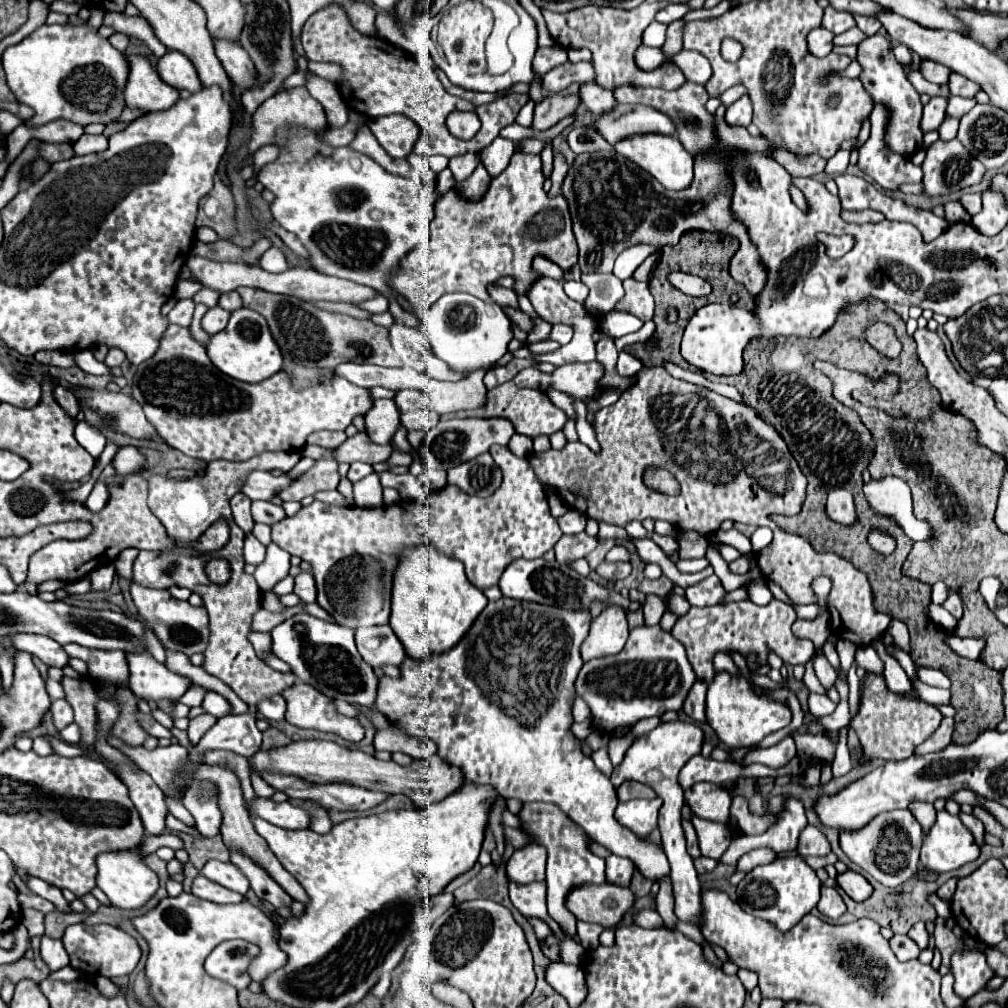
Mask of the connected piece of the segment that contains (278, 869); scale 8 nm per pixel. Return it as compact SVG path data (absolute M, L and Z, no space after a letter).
M202 765L196 775L192 775L192 781L194 779L212 779L218 789L220 789L220 811L224 815L224 827L222 827L222 837L224 837L224 843L228 849L236 849L236 851L244 851L244 855L252 855L252 859L256 859L256 863L260 863L270 875L272 879L276 879L276 883L280 883L280 887L292 897L292 899L298 899L302 901L304 905L308 903L306 899L306 893L304 889L300 887L300 883L296 883L296 879L292 879L292 875L286 873L286 869L280 865L280 861L276 859L276 855L270 851L268 843L254 831L252 827L252 821L250 821L250 815L248 815L248 809L244 805L244 799L242 799L242 789L240 789L240 779L236 777L236 773L232 771L232 767L228 765Z

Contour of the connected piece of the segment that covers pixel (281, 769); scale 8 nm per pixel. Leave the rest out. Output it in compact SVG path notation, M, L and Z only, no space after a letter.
M294 741L286 747L270 749L270 751L258 751L254 755L254 767L258 773L272 769L278 773L298 775L306 781L314 783L352 783L358 787L366 787L372 791L386 791L386 793L402 793L408 795L415 808L424 809L432 803L442 801L446 795L454 793L458 787L464 785L464 771L460 767L454 767L452 763L444 763L438 755L432 759L412 761L410 765L402 767L394 761L380 761L374 755L368 755L364 751L352 751L342 745L330 743L330 741Z

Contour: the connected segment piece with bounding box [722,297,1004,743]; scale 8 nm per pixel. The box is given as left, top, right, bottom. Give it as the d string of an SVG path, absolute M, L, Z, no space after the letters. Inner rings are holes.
M866 299L864 303L848 305L824 335L816 339L798 339L798 337L776 337L776 339L752 339L750 345L744 349L744 371L734 377L722 377L724 383L734 385L742 395L744 403L750 405L756 415L760 415L766 423L770 423L786 441L792 457L798 461L802 473L808 479L808 495L804 501L802 511L796 517L772 517L784 531L792 531L802 535L804 539L810 537L810 543L816 551L832 551L844 559L848 559L854 567L864 571L872 583L876 607L880 611L900 619L910 629L910 643L912 643L912 659L918 665L934 667L944 671L950 681L950 705L956 709L954 721L956 729L952 735L954 743L970 743L980 735L980 731L996 729L996 725L1004 719L1004 705L1002 705L1002 687L1000 687L1000 673L984 667L980 661L970 661L958 657L946 643L944 633L940 627L930 627L928 617L924 615L930 603L930 587L908 579L902 575L902 557L908 557L912 549L912 539L904 535L904 531L896 525L894 519L882 517L874 513L864 499L862 493L862 471L868 467L874 451L874 439L870 431L862 425L856 411L844 407L840 401L832 397L832 383L830 379L814 371L816 359L828 359L830 363L838 363L848 371L860 371L870 377L884 379L886 375L898 375L900 385L898 391L918 391L918 415L932 415L934 409L940 407L940 393L928 383L924 365L916 355L916 341L906 333L906 323L888 309L878 299ZM874 321L890 323L902 343L902 353L898 359L884 359L876 355L868 343L864 343L864 327ZM860 365L868 365L866 371ZM844 487L854 495L856 503L856 523L854 525L838 525L826 515L826 495L830 489ZM874 527L882 527L892 531L896 539L896 549L890 555L882 555L868 545L868 533Z

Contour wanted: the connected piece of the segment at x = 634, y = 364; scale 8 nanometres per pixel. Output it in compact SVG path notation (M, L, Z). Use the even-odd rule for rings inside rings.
M622 351L622 353L620 353L620 357L618 357L618 367L616 367L620 375L634 377L642 367L644 367L644 365L642 365L636 357L632 357L630 353L626 353L626 351Z

